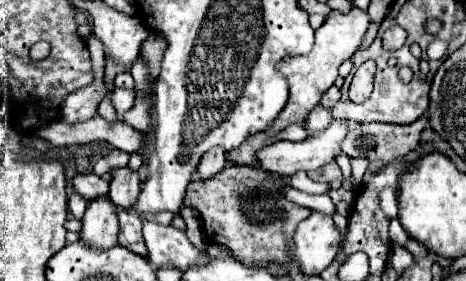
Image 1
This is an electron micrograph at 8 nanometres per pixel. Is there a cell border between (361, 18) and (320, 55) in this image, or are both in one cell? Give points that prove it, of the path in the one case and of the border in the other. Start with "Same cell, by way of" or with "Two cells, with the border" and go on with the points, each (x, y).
Same cell, by way of (343, 41)

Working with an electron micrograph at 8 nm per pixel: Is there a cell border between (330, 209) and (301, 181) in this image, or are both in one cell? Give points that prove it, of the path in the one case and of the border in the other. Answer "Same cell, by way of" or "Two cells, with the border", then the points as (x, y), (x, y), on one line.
Two cells, with the border (286, 185), (293, 187), (293, 189), (298, 189), (303, 193), (308, 193), (309, 195), (328, 194)

